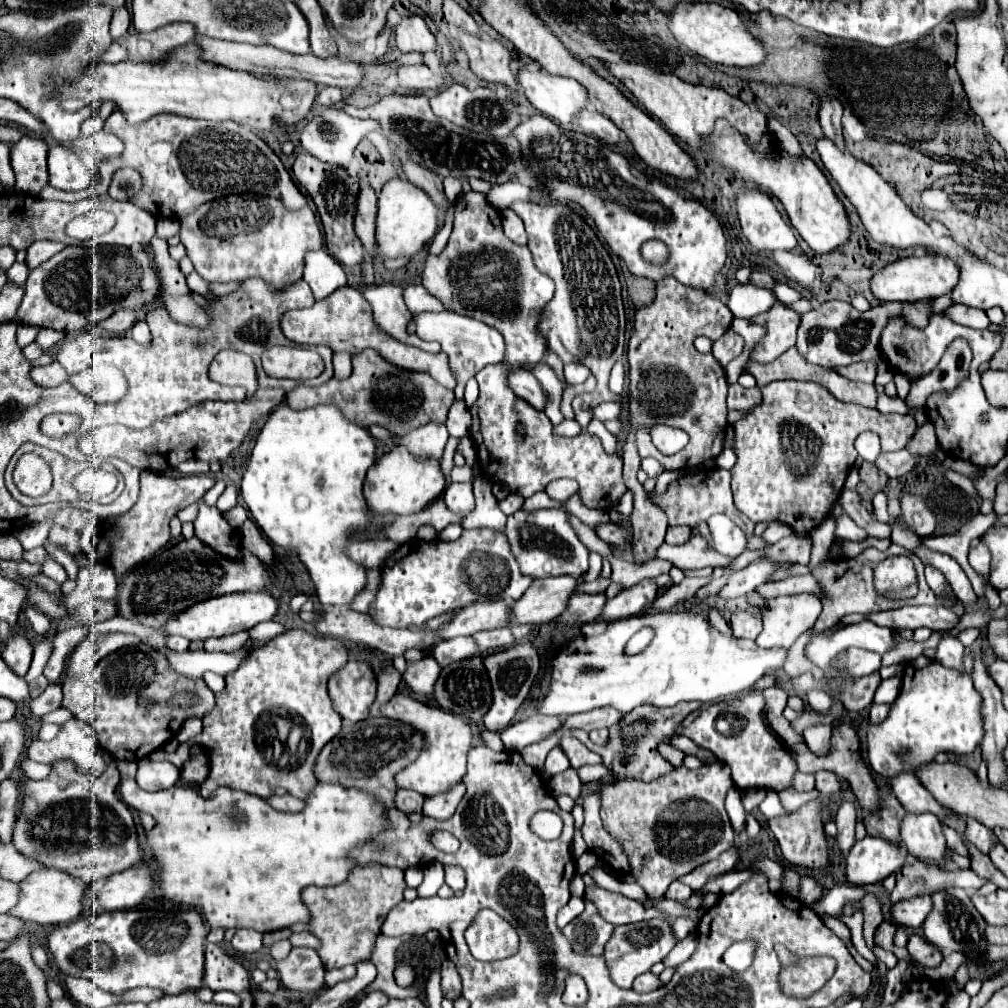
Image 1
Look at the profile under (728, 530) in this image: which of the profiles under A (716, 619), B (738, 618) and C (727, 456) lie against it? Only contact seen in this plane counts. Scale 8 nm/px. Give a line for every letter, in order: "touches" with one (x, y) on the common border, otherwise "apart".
A: apart
B: apart
C: apart

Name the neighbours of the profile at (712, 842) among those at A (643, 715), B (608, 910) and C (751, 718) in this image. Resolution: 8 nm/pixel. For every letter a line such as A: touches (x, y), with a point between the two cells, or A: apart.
A: touches (662, 776)
B: touches (648, 907)
C: touches (729, 768)

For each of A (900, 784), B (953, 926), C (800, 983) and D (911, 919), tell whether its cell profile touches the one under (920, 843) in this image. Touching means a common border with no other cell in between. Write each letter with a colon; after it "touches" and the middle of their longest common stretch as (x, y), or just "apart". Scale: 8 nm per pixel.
A: touches (926, 811)
B: apart
C: apart
D: apart

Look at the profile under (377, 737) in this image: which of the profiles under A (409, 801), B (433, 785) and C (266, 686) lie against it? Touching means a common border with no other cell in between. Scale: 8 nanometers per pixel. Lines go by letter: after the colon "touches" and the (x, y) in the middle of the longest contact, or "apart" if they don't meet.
A: touches (394, 799)
B: touches (418, 756)
C: touches (321, 751)

